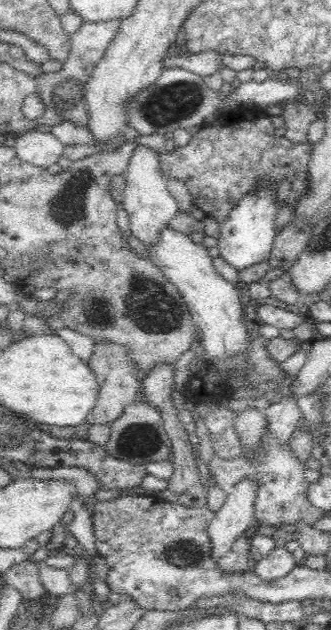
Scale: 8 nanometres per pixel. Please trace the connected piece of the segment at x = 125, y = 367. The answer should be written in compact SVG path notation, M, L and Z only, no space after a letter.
M95 341L93 357L88 363L99 383L99 394L95 406L87 416L86 423L93 425L107 425L111 427L123 412L137 401L137 391L141 387L139 379L135 377L135 361L129 355L129 349L123 344L107 343L107 341Z

